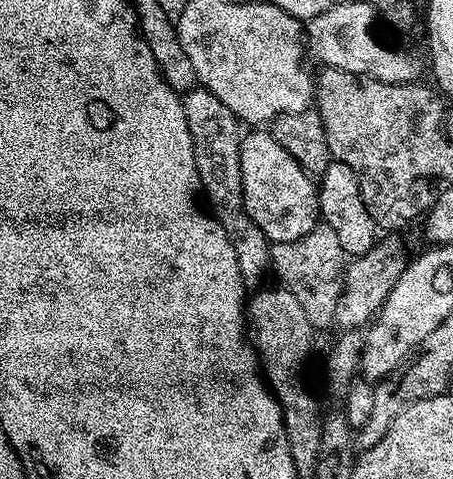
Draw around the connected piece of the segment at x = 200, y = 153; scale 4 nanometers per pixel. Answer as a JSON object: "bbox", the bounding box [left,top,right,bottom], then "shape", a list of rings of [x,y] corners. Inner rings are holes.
{"bbox":[181,87,271,286],"shape":[[[204,87],[188,90],[182,96],[181,102],[183,115],[187,119],[187,131],[191,131],[191,143],[195,147],[195,167],[204,200],[212,216],[216,217],[217,222],[225,228],[231,239],[231,247],[235,251],[235,259],[239,259],[239,271],[246,286],[260,286],[264,282],[261,280],[264,279],[265,272],[268,274],[271,269],[269,264],[271,243],[266,239],[265,233],[259,231],[259,227],[255,227],[253,220],[245,213],[243,179],[239,167],[242,122],[238,121],[236,115]]]}

